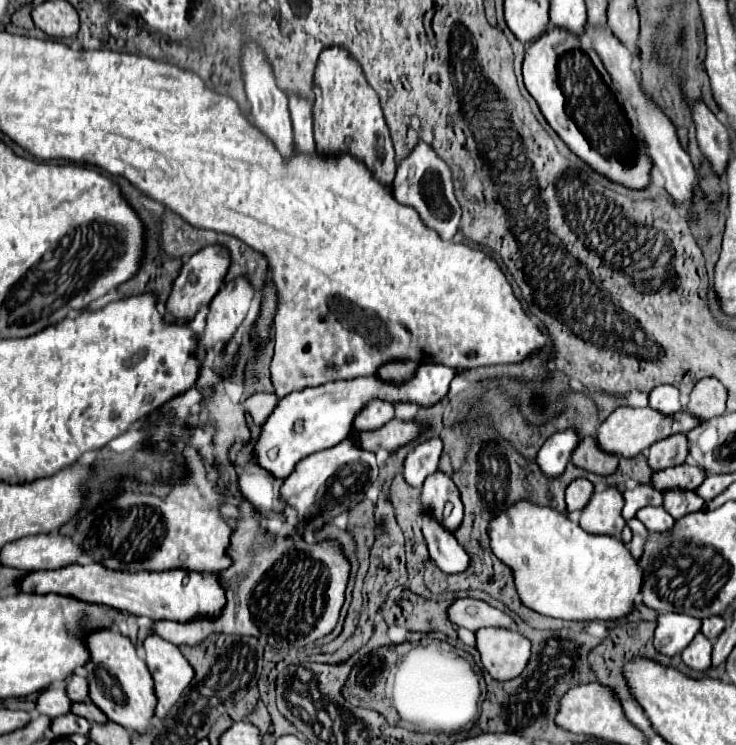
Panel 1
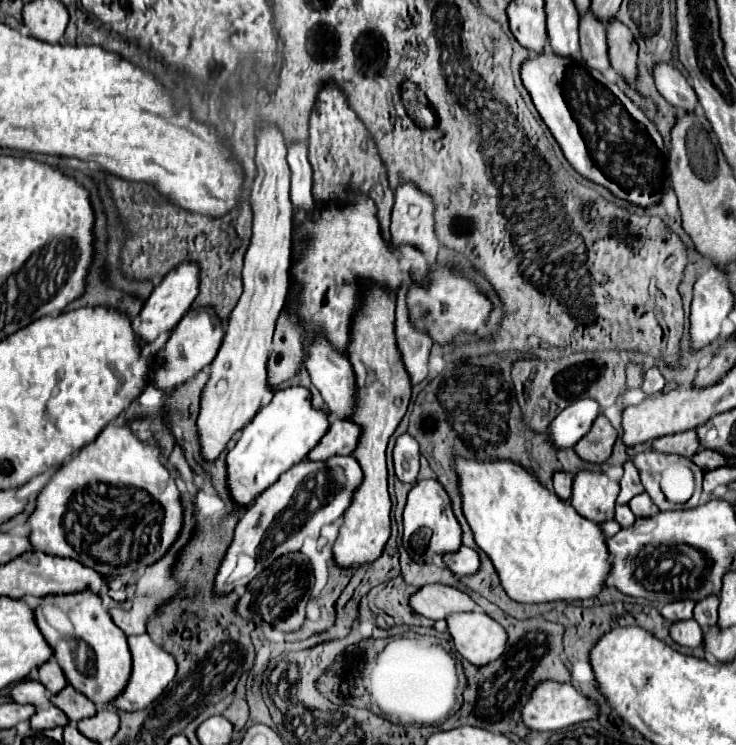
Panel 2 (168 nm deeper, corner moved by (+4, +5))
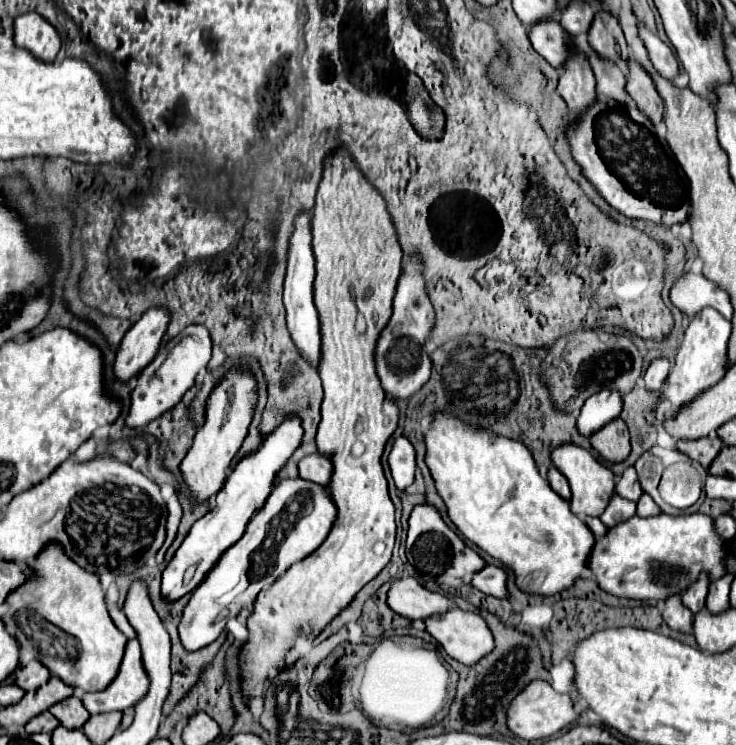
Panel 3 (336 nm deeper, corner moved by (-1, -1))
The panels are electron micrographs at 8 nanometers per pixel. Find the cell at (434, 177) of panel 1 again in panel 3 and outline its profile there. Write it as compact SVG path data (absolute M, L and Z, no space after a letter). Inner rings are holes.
M409 260L407 266L403 268L403 274L399 278L399 286L393 298L391 322L383 328L383 334L379 336L379 346L375 346L375 370L379 372L383 392L395 402L407 400L431 376L431 360L427 352L423 350L423 344L433 328L435 312L427 298L421 270L423 270L421 262L413 262L413 260Z

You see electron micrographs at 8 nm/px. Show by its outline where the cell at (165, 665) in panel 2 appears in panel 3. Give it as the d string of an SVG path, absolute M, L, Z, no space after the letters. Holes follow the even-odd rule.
M129 640L125 646L123 662L119 666L119 674L107 690L81 694L81 702L89 714L125 710L139 702L149 688L149 678L141 662L141 650L137 640Z

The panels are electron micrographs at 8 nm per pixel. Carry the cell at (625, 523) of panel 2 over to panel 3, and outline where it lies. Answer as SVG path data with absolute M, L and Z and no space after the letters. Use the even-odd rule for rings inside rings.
M617 492L609 498L607 510L603 510L603 514L599 516L599 520L603 520L605 526L615 526L627 518L635 516L635 502L627 502L623 496L619 496Z

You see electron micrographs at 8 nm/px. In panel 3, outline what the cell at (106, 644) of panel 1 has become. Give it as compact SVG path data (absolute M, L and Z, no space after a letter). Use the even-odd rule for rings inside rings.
M49 542L33 558L33 564L29 564L29 568L33 570L33 576L21 588L10 593L5 603L15 612L21 608L29 608L27 610L29 616L25 616L25 618L31 618L31 620L25 620L23 630L27 632L27 636L33 640L33 644L37 648L37 660L43 666L47 666L47 670L53 676L59 676L63 682L77 688L79 692L81 690L97 692L97 690L107 688L119 672L119 664L121 664L121 658L125 652L127 638L123 638L123 634L117 630L117 626L109 618L109 612L103 602L103 588L99 584L99 578L95 574L83 570L79 564L71 562L71 558L67 558L67 554L63 554L63 548L55 546L55 542Z

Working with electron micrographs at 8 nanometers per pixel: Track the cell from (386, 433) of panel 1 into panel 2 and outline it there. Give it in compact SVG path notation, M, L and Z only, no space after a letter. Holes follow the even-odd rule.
M334 420L326 432L326 436L318 442L318 446L308 454L310 460L328 460L334 454L352 454L358 446L362 430L358 424L350 420Z

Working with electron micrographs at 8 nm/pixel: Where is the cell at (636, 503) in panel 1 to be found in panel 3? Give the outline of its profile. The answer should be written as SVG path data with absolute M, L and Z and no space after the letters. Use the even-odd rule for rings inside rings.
M629 466L629 468L623 472L621 480L615 484L615 490L617 490L617 494L621 494L621 496L627 498L627 500L633 500L633 502L639 500L639 496L643 494L643 490L641 490L641 486L639 486L637 472L635 472L633 466Z

